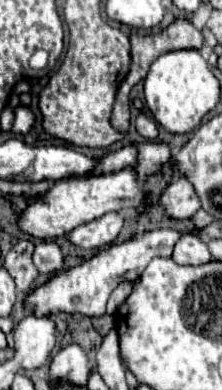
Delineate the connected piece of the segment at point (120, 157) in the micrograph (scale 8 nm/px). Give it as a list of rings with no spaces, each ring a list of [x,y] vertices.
[[[130,143],[130,145],[124,145],[116,151],[110,151],[110,153],[104,153],[98,157],[100,161],[100,169],[96,169],[96,175],[102,175],[102,173],[114,173],[114,171],[120,171],[124,167],[132,167],[136,163],[136,147]]]

